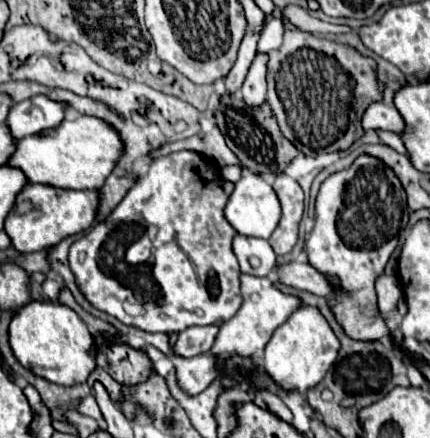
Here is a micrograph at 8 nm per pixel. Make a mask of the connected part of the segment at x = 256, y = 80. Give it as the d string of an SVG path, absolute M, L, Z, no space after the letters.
M256 53L250 71L242 85L242 97L248 105L262 105L266 101L266 63L268 53Z

